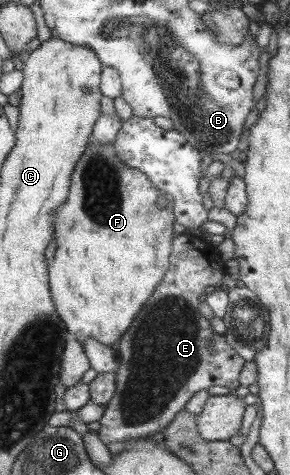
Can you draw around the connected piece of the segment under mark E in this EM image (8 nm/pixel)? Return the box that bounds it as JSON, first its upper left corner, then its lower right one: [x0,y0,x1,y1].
[97,233,245,446]

